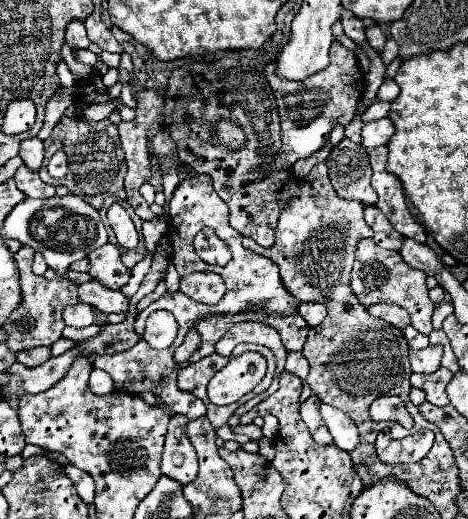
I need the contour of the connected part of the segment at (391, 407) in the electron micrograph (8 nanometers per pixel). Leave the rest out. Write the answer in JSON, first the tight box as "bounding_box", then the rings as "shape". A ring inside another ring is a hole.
{"bounding_box":[371,397,413,429],"shape":[[[399,397],[375,399],[375,405],[371,405],[371,419],[373,421],[395,421],[399,425],[405,425],[407,429],[413,425],[413,419],[407,413],[407,409]]]}

